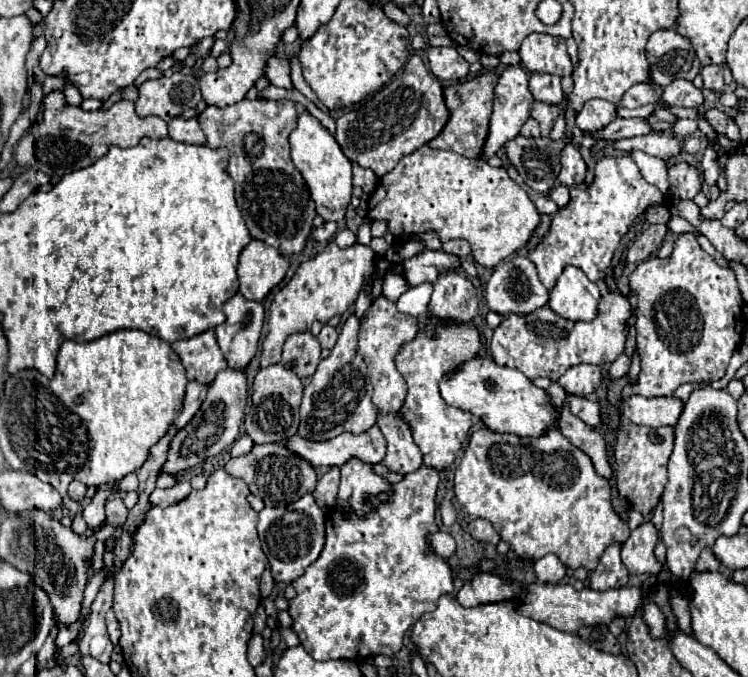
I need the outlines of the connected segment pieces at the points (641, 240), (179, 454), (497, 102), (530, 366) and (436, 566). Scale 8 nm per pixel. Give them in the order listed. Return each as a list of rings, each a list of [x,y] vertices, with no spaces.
[[[650,225],[628,249],[626,254],[626,263],[636,263],[648,259],[650,255],[654,255],[662,243],[664,243],[664,235],[666,235],[668,227],[666,225]]]
[[[234,369],[220,371],[212,381],[212,385],[208,387],[208,397],[202,403],[200,411],[192,417],[192,421],[184,429],[180,429],[174,435],[168,451],[168,461],[162,465],[160,473],[178,473],[182,469],[190,469],[202,463],[204,459],[214,457],[220,451],[228,449],[238,437],[238,427],[244,419],[246,399],[248,399],[248,389],[246,389],[244,371],[234,371]]]
[[[520,65],[506,67],[498,79],[496,93],[494,93],[494,113],[490,117],[490,133],[484,145],[484,159],[496,155],[500,147],[504,147],[510,139],[514,139],[520,133],[520,127],[530,119],[532,105],[534,105],[534,97],[528,89],[528,73]]]
[[[608,293],[598,301],[598,315],[592,321],[568,321],[556,315],[550,307],[540,307],[532,315],[508,315],[492,335],[492,359],[498,365],[518,369],[528,379],[548,377],[556,381],[568,367],[590,363],[612,363],[626,343],[626,319],[630,317],[630,303],[624,295]]]
[[[420,467],[418,471],[414,473],[408,473],[404,477],[404,481],[400,483],[394,483],[392,489],[392,497],[390,497],[390,503],[384,503],[380,505],[376,511],[368,513],[364,519],[358,519],[356,515],[352,513],[342,513],[342,511],[332,511],[330,515],[330,521],[326,521],[326,545],[320,553],[320,557],[306,569],[306,573],[296,579],[292,585],[296,587],[296,597],[290,599],[290,607],[288,607],[288,613],[292,617],[292,629],[298,633],[300,637],[300,645],[316,659],[316,661],[328,661],[328,659],[360,659],[360,657],[370,657],[370,655],[386,655],[386,657],[392,657],[400,647],[402,647],[402,639],[406,635],[406,631],[426,613],[426,611],[432,611],[436,609],[438,605],[438,597],[444,595],[444,593],[450,593],[454,589],[452,585],[452,571],[448,567],[448,563],[442,559],[442,557],[436,557],[436,555],[428,555],[426,553],[426,535],[430,535],[432,531],[438,531],[436,527],[436,487],[440,483],[440,477],[438,477],[438,471],[432,471],[432,467]]]

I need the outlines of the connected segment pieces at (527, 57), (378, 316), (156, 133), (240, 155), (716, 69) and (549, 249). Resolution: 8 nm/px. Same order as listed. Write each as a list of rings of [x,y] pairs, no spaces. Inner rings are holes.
[[[532,33],[522,41],[522,47],[518,53],[520,53],[522,65],[528,71],[552,73],[558,77],[572,73],[572,63],[566,53],[566,43],[560,37]]]
[[[384,295],[376,297],[372,305],[368,307],[366,317],[360,319],[360,333],[358,333],[358,353],[364,357],[364,363],[368,367],[368,375],[374,385],[372,403],[378,407],[380,415],[398,413],[404,405],[404,395],[408,391],[404,377],[396,371],[396,355],[400,347],[408,341],[412,341],[420,331],[418,319],[406,313],[400,313],[396,309],[396,303],[388,301]]]
[[[52,91],[44,97],[42,121],[36,121],[30,129],[30,135],[24,135],[16,147],[16,163],[20,167],[36,169],[52,177],[62,177],[72,171],[84,169],[96,163],[108,153],[110,145],[118,147],[136,147],[142,137],[162,139],[168,135],[168,125],[160,117],[140,119],[134,113],[132,101],[118,101],[110,109],[84,111],[82,107],[72,107],[66,103],[62,91]]]
[[[242,99],[236,105],[230,107],[206,107],[198,115],[200,129],[206,135],[208,147],[226,147],[230,151],[230,165],[228,173],[236,183],[236,201],[242,211],[242,217],[246,221],[246,227],[252,235],[252,239],[260,239],[268,243],[270,247],[276,247],[280,255],[290,257],[294,253],[300,253],[314,229],[312,221],[316,217],[316,203],[310,197],[310,191],[300,175],[300,171],[294,167],[290,159],[290,145],[288,135],[296,125],[296,107],[292,101],[268,101],[268,99]]]
[[[704,65],[700,71],[704,79],[704,87],[716,93],[724,91],[724,79],[722,79],[722,65]]]
[[[628,155],[600,159],[594,167],[594,179],[590,183],[570,187],[570,203],[554,215],[548,235],[528,253],[528,259],[538,269],[542,285],[550,289],[566,265],[582,269],[590,281],[604,279],[620,239],[634,219],[652,205],[670,203],[658,187],[646,183]]]

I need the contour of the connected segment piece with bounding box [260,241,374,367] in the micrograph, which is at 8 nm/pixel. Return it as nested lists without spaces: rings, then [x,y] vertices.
[[[330,241],[318,257],[302,263],[292,281],[274,295],[268,319],[268,335],[262,343],[262,357],[260,357],[262,367],[280,363],[282,345],[288,335],[310,331],[314,321],[320,321],[324,325],[334,315],[342,315],[356,301],[362,285],[372,273],[374,273],[374,251],[360,243],[348,249],[340,249],[334,241]]]

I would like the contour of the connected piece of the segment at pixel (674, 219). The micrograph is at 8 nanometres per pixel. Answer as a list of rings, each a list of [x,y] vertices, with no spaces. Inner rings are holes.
[[[672,215],[672,217],[670,217],[670,221],[668,221],[668,225],[670,225],[670,229],[672,229],[674,233],[678,233],[678,235],[680,235],[680,233],[700,235],[700,233],[698,233],[698,231],[696,231],[688,221],[686,221],[686,219],[680,219],[678,215]]]

